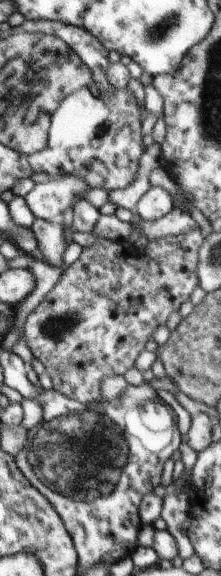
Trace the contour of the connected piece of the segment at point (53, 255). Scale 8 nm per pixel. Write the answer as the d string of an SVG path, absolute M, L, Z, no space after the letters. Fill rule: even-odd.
M35 218L31 226L36 237L38 250L41 252L41 259L50 266L60 268L64 260L66 250L66 236L64 226L61 223L48 222L41 218Z

